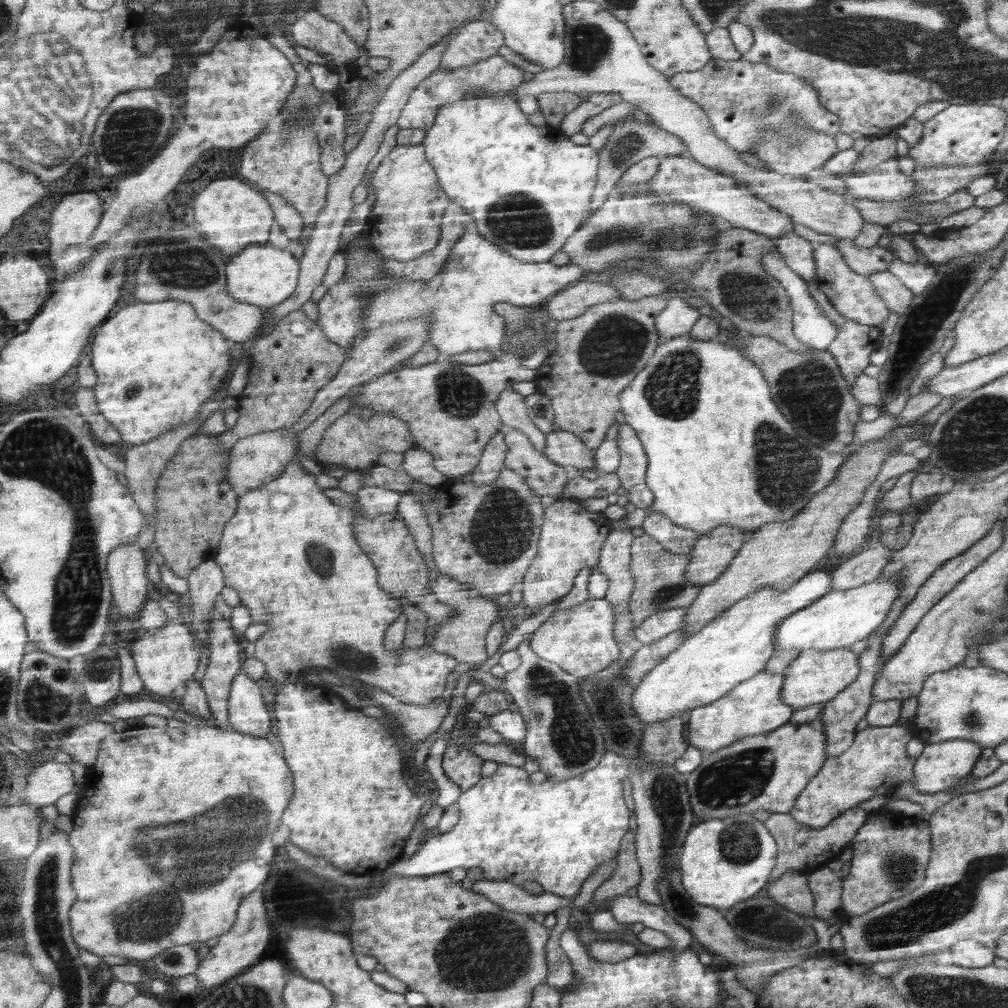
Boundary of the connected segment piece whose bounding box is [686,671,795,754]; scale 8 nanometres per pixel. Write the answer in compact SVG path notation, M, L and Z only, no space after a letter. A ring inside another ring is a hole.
M761 671L759 675L740 683L722 698L692 709L686 717L688 745L711 754L727 748L742 737L769 733L782 727L795 711L792 705L780 699L784 686L784 674L771 675L770 672Z

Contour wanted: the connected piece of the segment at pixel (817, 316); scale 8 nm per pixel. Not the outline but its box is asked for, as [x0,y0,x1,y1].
[762,246,840,350]

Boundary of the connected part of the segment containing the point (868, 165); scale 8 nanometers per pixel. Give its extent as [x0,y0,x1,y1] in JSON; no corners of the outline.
[852,127,898,174]

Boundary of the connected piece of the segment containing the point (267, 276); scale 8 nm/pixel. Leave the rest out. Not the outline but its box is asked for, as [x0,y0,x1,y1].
[228,244,300,307]

